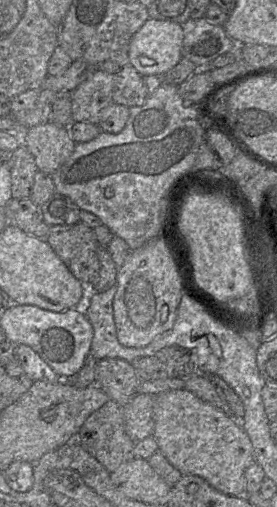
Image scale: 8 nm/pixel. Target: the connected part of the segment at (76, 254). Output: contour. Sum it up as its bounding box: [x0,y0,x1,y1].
[47,222,100,286]

